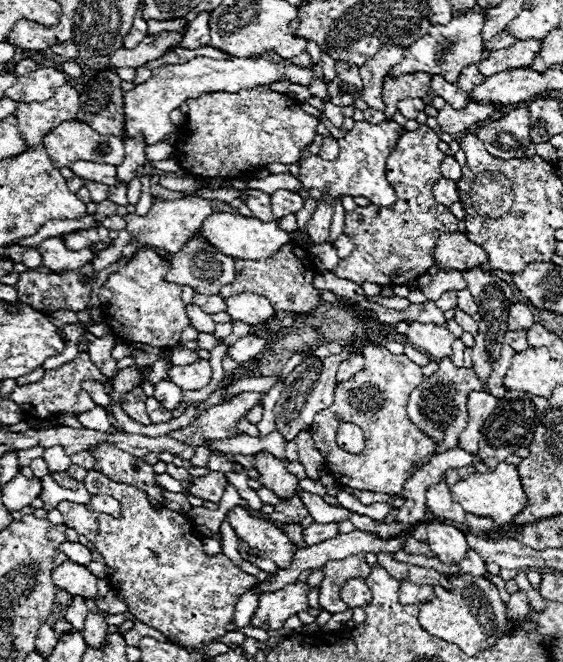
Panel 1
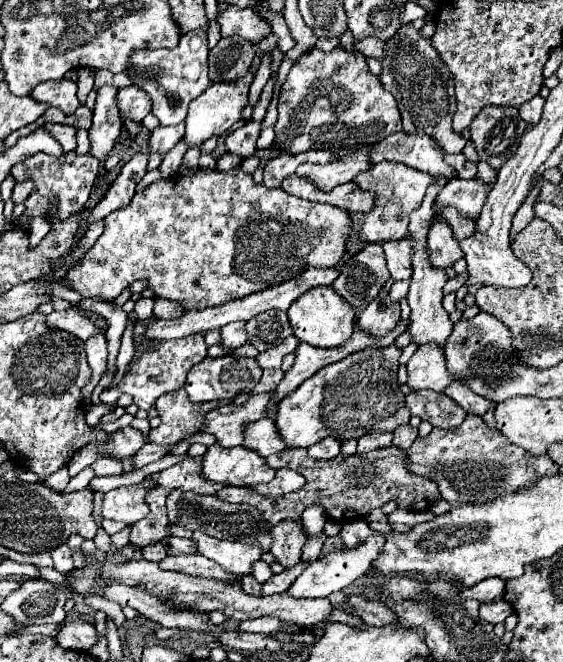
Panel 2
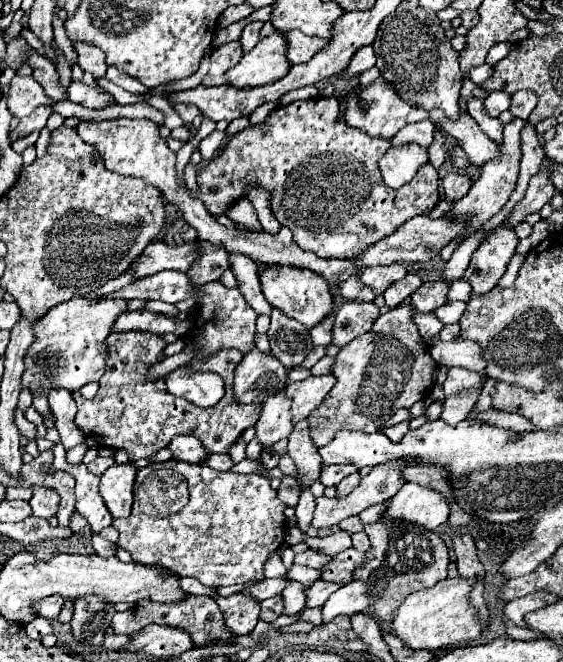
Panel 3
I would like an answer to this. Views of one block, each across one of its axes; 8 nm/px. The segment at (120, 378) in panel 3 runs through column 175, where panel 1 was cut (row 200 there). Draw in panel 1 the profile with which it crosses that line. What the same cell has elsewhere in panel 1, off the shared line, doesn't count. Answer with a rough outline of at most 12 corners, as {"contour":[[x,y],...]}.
{"contour":[[430,126],[386,160],[394,206],[346,212],[354,252],[332,274],[408,284],[458,218],[432,186],[446,154]]}

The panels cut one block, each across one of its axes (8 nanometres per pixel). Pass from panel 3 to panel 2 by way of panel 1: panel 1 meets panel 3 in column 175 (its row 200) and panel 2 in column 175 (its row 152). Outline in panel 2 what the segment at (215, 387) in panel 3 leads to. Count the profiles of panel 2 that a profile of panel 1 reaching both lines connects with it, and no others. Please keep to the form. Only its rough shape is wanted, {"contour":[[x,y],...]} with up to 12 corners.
{"contour":[[134,326],[134,368],[110,388],[150,410],[158,396],[180,390],[190,368],[206,358],[204,334],[154,342]]}

